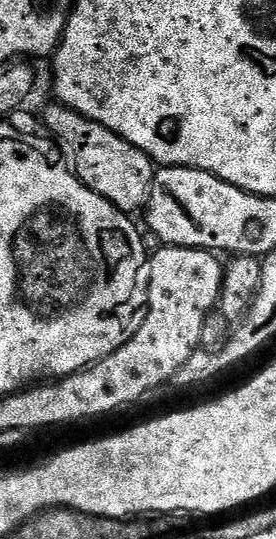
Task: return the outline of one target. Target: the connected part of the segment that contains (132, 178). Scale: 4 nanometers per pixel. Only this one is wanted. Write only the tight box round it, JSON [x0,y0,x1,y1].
[44,103,156,215]

